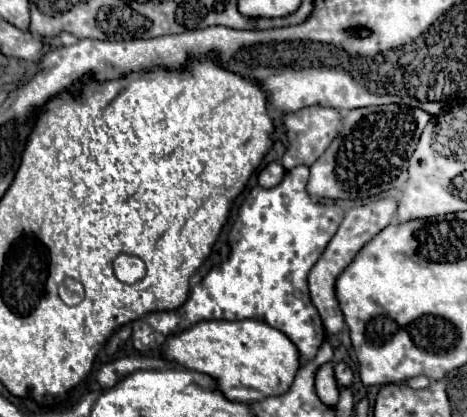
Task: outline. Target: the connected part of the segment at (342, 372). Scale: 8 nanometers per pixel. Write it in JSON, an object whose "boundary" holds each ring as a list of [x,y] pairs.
{"boundary":[[[345,362],[335,364],[335,376],[337,376],[337,382],[339,382],[341,388],[343,386],[349,386],[351,380],[353,380],[353,372],[351,372],[351,368]]]}

